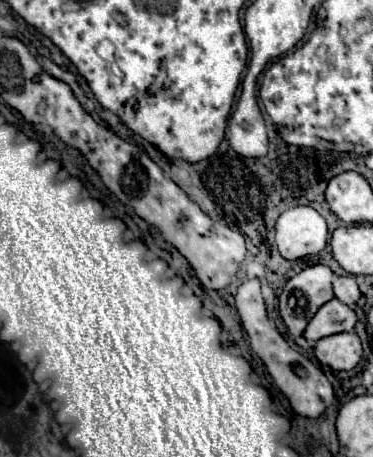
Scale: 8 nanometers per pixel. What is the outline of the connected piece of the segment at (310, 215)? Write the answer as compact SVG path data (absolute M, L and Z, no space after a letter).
M311 206L289 208L275 224L275 242L285 260L317 254L325 248L327 224Z

